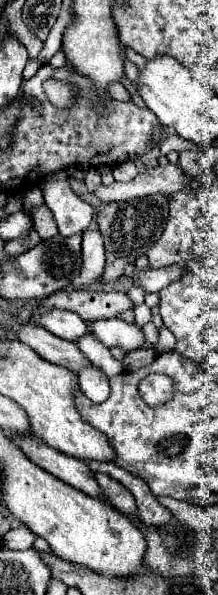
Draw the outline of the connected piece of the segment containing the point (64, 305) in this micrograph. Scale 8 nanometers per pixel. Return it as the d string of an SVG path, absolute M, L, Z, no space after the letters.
M60 290L60 292L38 302L40 310L52 310L52 308L72 310L86 322L96 322L96 320L104 320L104 318L118 318L122 312L132 310L132 306L134 304L126 292L94 292L94 290Z

